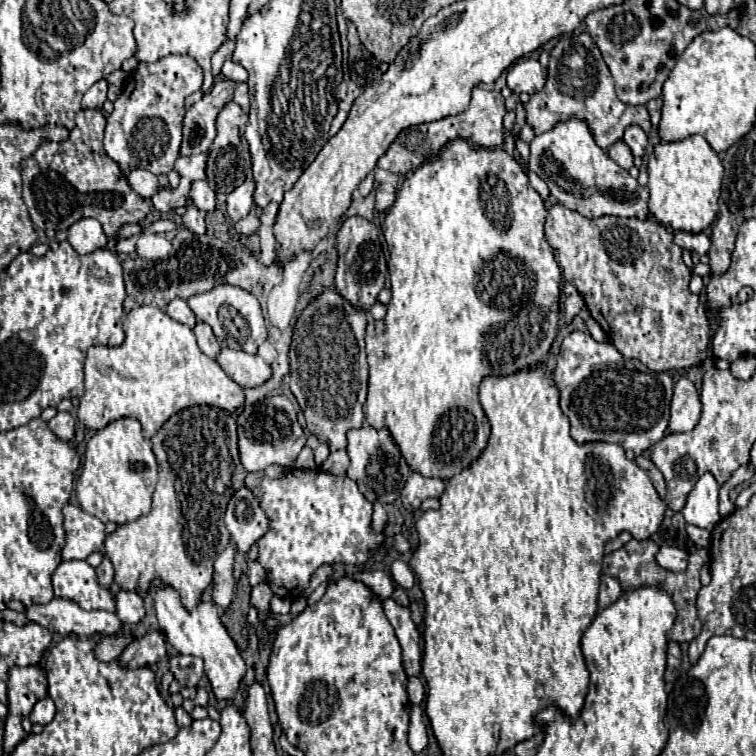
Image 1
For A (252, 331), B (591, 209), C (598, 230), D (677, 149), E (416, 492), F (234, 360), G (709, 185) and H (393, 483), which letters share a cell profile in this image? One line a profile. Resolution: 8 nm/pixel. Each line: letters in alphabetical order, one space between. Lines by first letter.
A
B
C
D G
E
F
H

